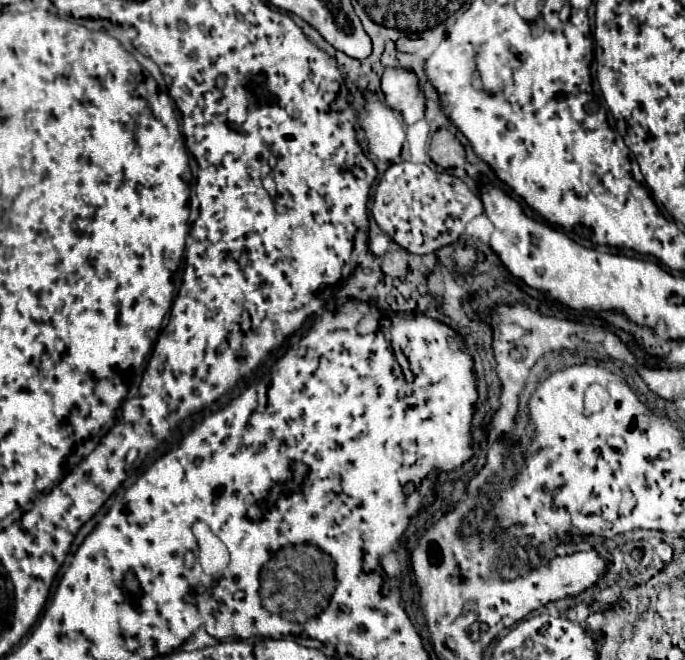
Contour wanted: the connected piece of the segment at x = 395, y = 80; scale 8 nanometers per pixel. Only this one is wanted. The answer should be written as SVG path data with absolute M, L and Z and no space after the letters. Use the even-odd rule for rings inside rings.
M387 66L381 76L381 92L389 108L401 112L405 124L425 116L425 96L419 76L403 66Z

